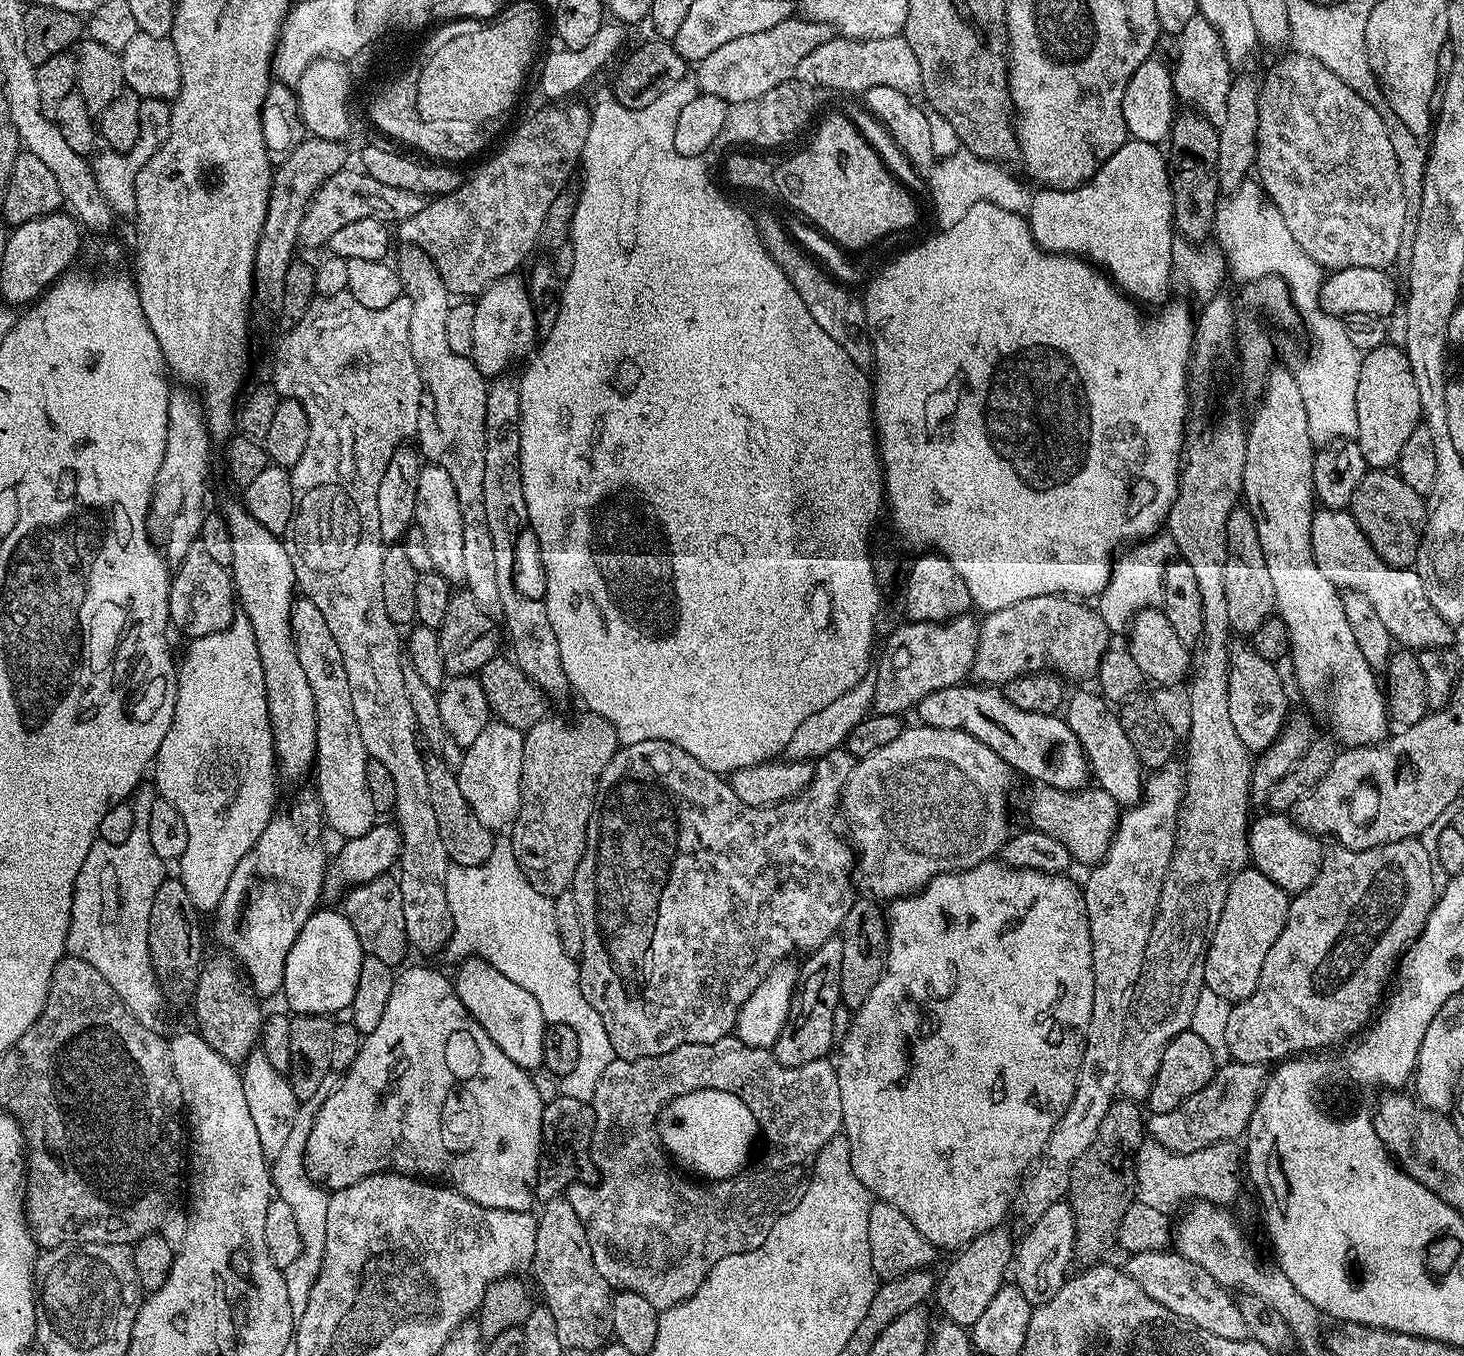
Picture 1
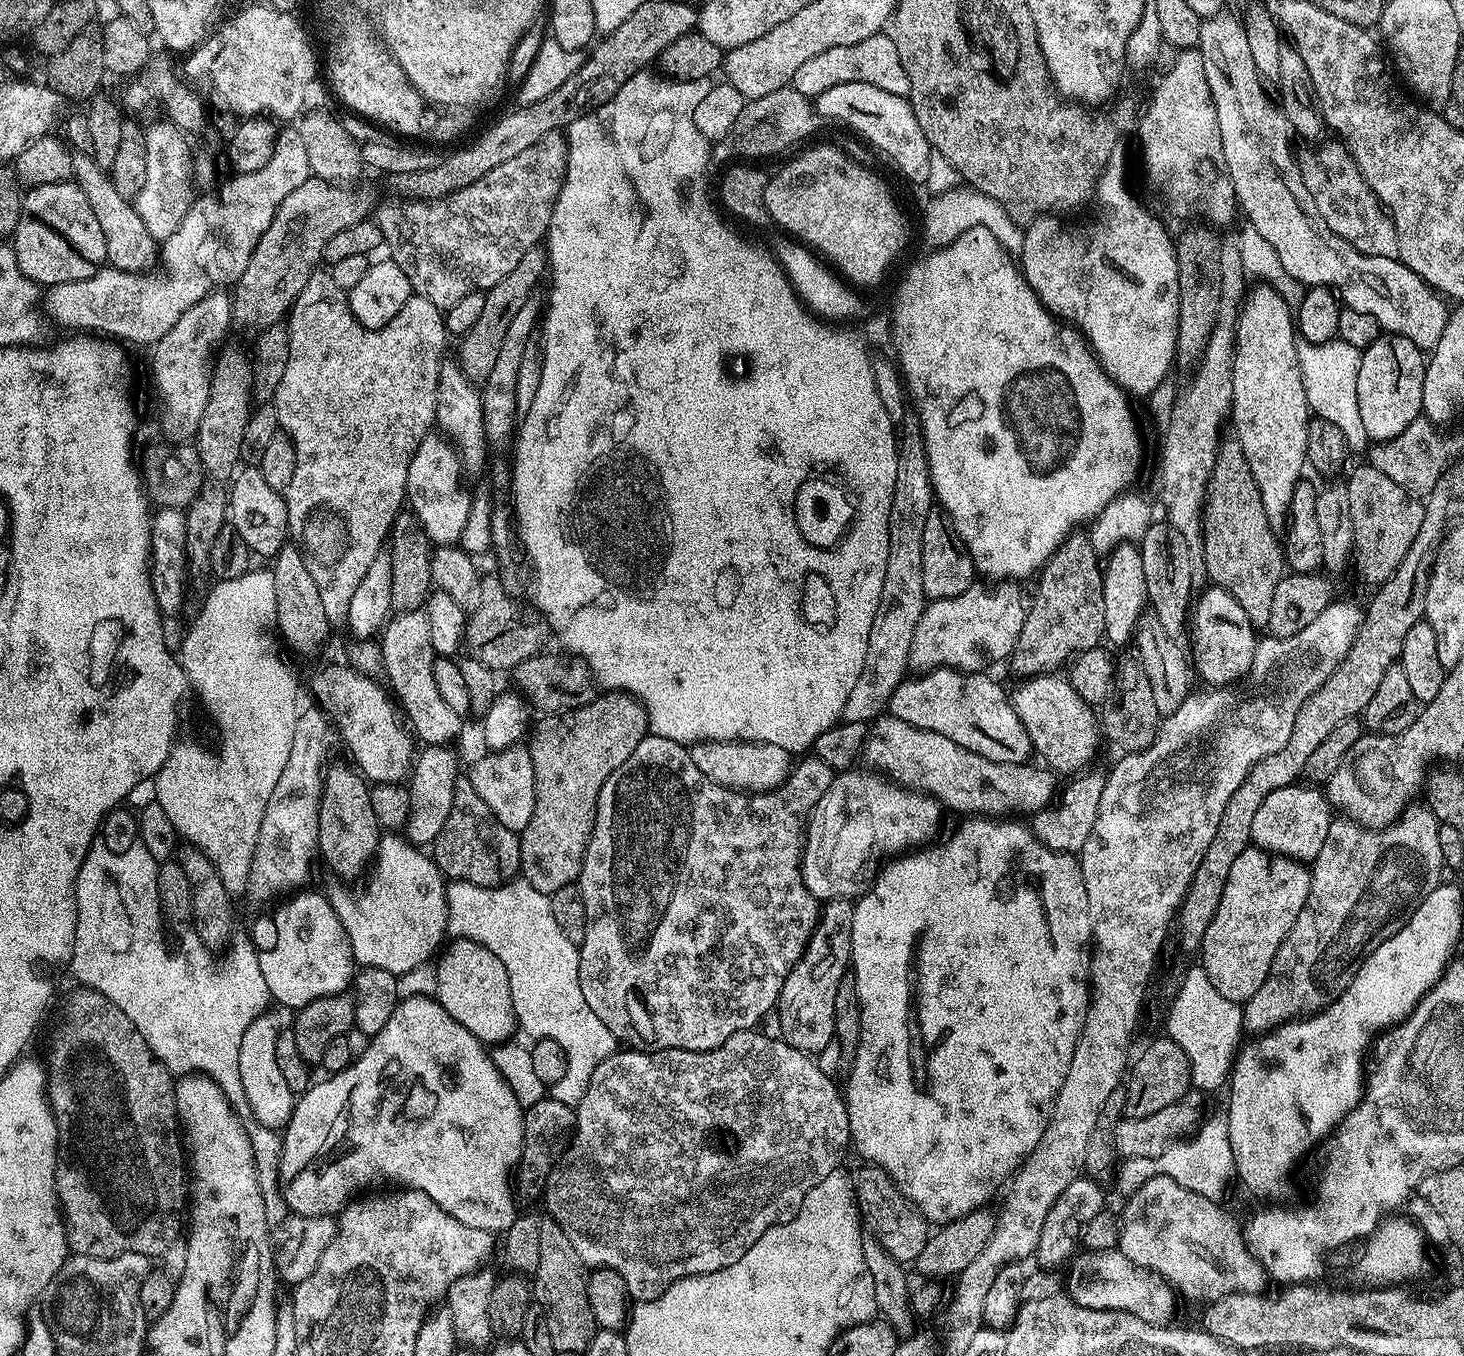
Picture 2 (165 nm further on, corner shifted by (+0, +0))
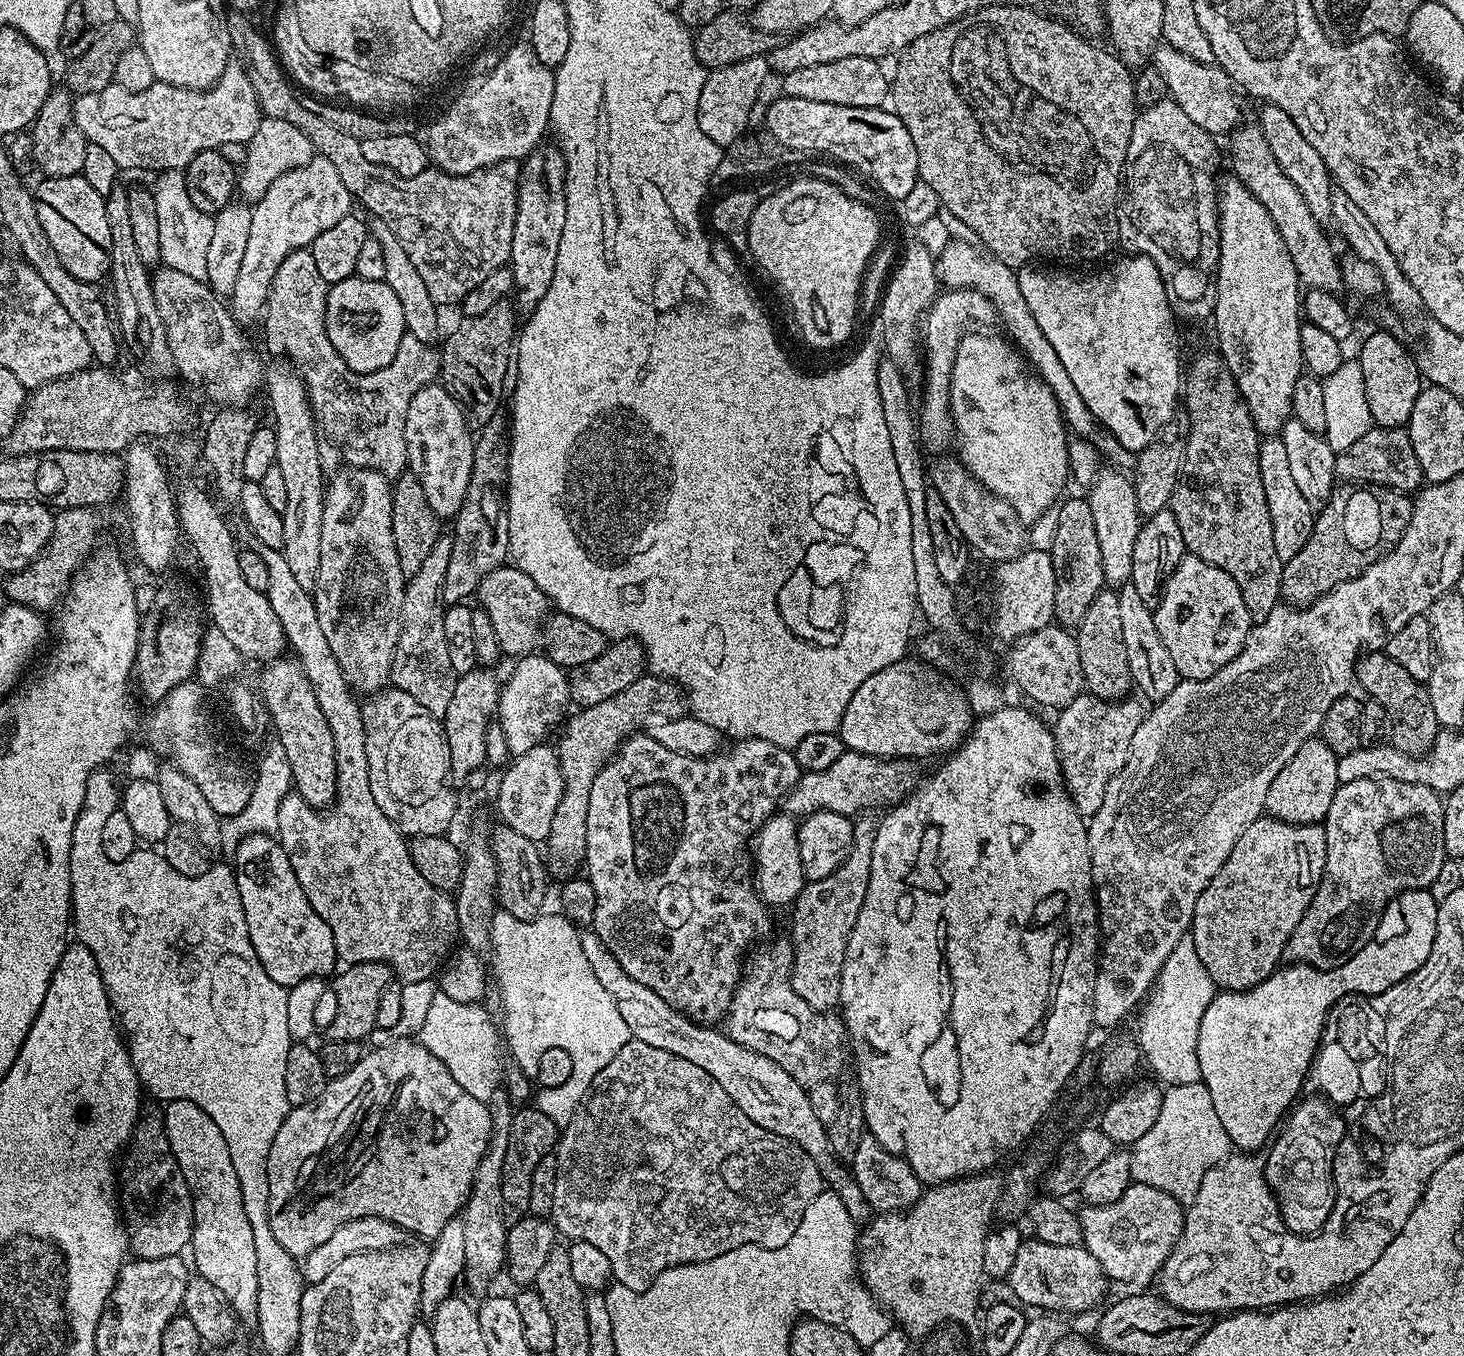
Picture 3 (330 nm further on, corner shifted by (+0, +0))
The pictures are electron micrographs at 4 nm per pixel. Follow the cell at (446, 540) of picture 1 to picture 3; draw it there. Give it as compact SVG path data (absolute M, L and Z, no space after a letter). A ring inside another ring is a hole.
M433 382L420 388L410 402L410 410L406 410L407 471L420 479L426 502L430 502L430 510L441 521L451 521L462 510L462 502L466 502L475 449L474 432L464 417L464 409L443 383Z

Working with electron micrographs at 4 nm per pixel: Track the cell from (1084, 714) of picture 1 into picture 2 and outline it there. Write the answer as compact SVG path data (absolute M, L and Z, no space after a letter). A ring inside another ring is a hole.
M1044 673L1040 676L1031 676L1017 681L1017 686L1010 692L1010 699L1014 706L1015 713L1018 714L1019 721L1026 728L1026 732L1030 735L1030 740L1035 753L1039 754L1046 760L1049 769L1060 772L1075 773L1084 767L1090 760L1100 739L1100 728L1095 709L1087 702L1071 686L1069 679L1060 678L1055 673Z

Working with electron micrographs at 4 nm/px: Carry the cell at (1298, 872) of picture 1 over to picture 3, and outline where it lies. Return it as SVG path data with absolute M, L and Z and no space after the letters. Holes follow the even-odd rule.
M1313 738L1305 742L1278 770L1278 778L1270 782L1270 790L1266 793L1265 813L1276 820L1291 824L1320 824L1330 810L1330 802L1334 802L1334 794L1341 785L1338 778L1338 757L1326 742Z

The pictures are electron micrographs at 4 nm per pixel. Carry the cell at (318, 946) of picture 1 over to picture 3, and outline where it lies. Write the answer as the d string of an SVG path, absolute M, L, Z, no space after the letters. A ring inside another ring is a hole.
M272 834L251 835L236 848L234 857L236 889L242 898L250 942L266 974L286 989L306 979L326 977L338 964L334 934L330 934L330 926L318 918L318 910L310 906L310 898L298 886L298 874L294 874L294 866L290 866L279 839Z

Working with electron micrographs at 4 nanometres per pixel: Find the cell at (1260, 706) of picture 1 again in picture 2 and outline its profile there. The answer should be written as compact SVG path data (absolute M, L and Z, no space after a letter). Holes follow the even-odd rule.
M1208 586L1204 593L1197 595L1190 612L1190 664L1195 675L1200 676L1208 686L1234 684L1250 670L1258 639L1246 610L1225 588Z

